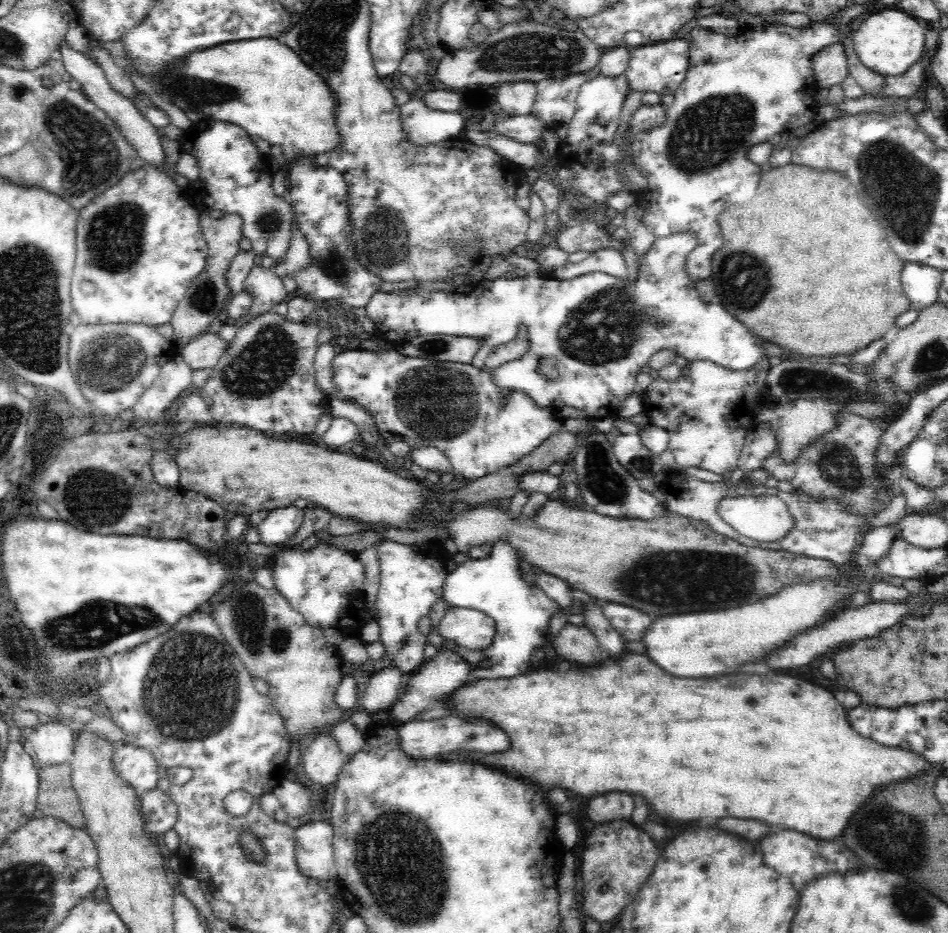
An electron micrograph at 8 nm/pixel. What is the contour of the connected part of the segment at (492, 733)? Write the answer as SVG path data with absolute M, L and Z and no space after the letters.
M458 716L427 721L406 721L397 726L397 743L399 751L410 759L436 760L440 752L450 752L458 749L476 749L482 753L504 752L510 748L510 740L502 730L496 730L489 722L479 720L464 720Z

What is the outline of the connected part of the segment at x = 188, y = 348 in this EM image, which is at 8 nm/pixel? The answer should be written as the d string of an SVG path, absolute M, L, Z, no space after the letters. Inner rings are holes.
M206 332L187 342L178 354L192 370L200 370L213 367L226 352L228 344L218 333Z

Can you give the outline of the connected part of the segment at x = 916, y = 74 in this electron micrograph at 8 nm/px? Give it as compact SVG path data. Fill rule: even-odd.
M921 58L916 60L904 74L894 77L886 77L884 92L877 97L883 96L907 96L914 98L915 92L918 92L924 84L926 73L931 66L930 58Z

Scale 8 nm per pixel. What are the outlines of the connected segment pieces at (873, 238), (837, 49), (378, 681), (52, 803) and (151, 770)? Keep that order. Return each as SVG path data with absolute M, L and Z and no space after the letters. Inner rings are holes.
M788 163L782 168L774 168L770 172L760 174L760 184L756 190L756 196L748 201L748 206L730 206L726 208L718 218L720 230L722 230L722 246L712 256L712 282L716 286L718 304L722 306L738 322L750 328L753 334L774 342L774 344L786 347L805 358L810 356L830 356L836 354L850 355L862 350L871 342L878 340L894 329L894 320L909 308L909 302L905 298L900 283L903 262L891 249L883 228L880 228L876 218L860 198L858 189L845 178L844 175L826 169L815 169Z
M842 43L830 44L815 52L810 65L813 67L817 85L822 88L842 85L849 76L847 56Z
M390 667L377 672L368 682L367 694L360 698L360 708L368 713L388 710L405 684L406 675Z
M69 760L52 763L38 770L36 808L44 815L58 817L73 828L85 828L78 796L71 784L72 767Z
M112 742L112 745L114 745L112 767L134 787L136 793L141 795L158 786L161 765L154 753L132 743Z

